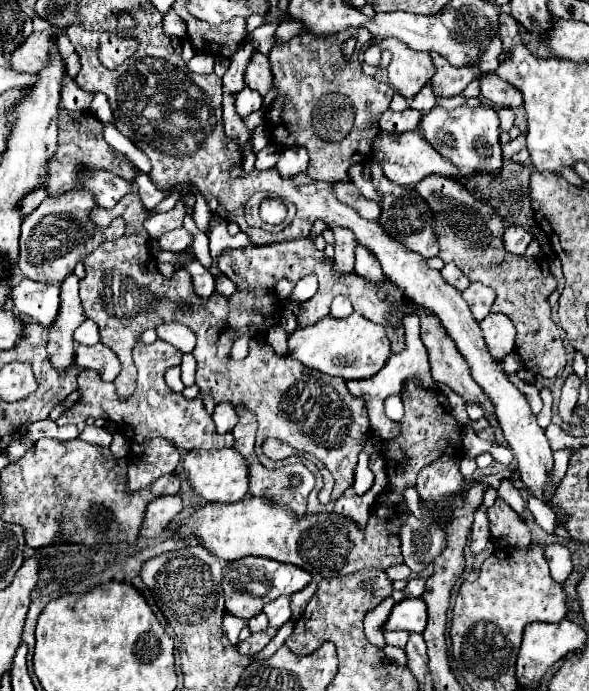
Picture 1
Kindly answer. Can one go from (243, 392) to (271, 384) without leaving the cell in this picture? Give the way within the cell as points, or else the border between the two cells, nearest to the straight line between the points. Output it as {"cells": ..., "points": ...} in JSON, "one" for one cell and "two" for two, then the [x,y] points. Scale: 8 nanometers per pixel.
{"cells":"one","points":[[254,387]]}

